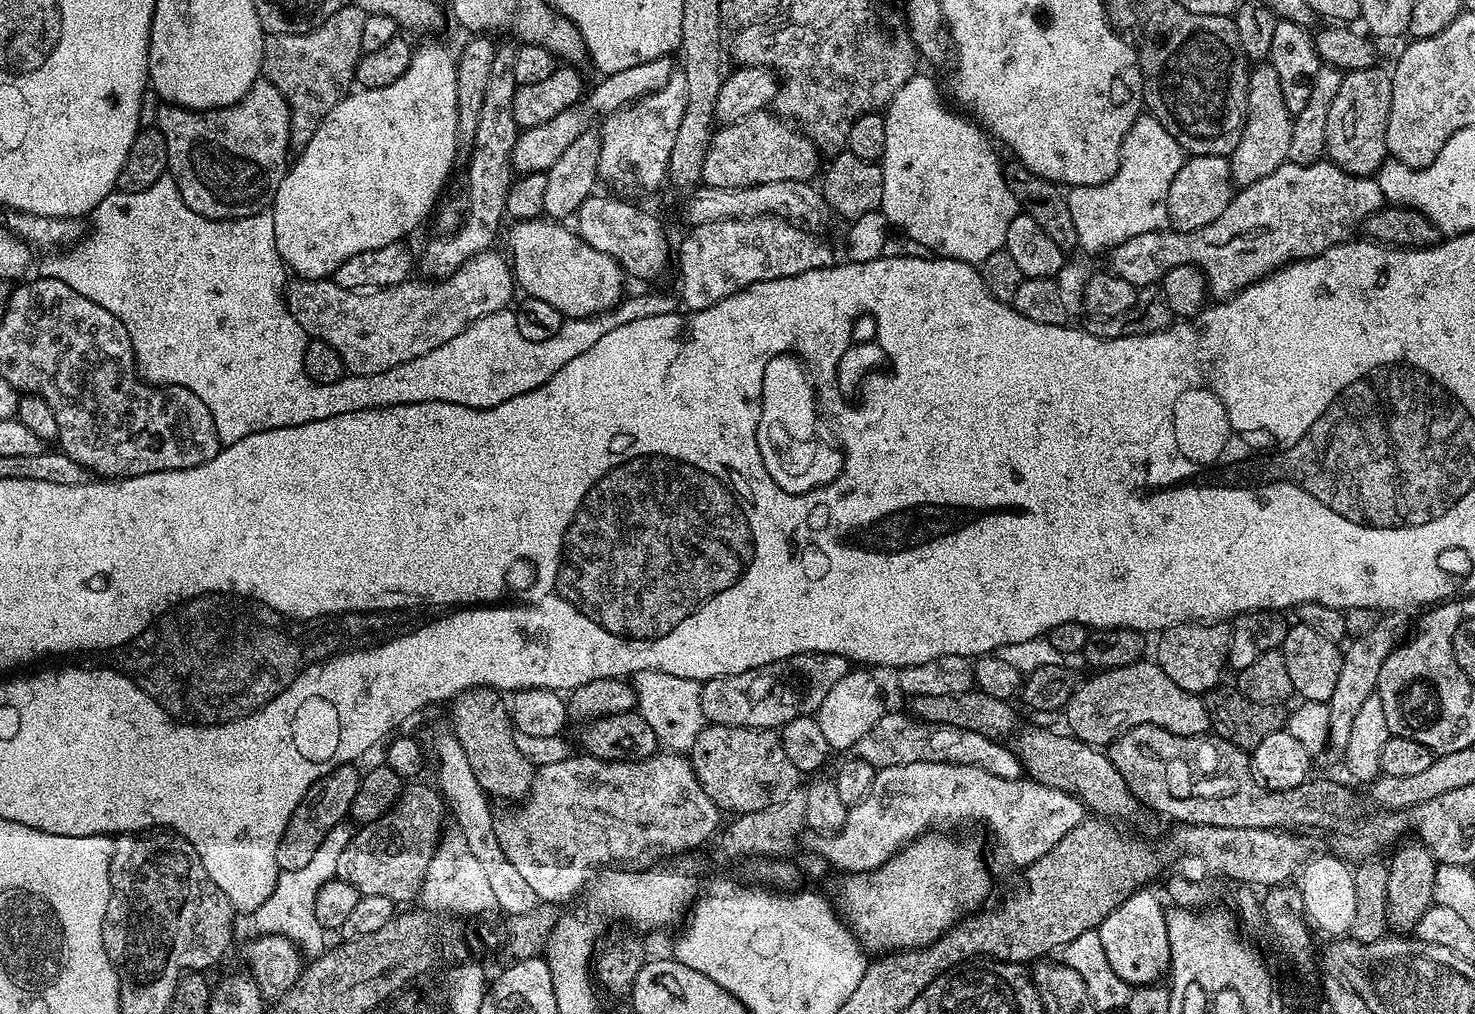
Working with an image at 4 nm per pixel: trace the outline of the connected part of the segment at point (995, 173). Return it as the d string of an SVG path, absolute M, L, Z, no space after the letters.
M923 74L911 76L899 88L883 117L886 122L886 150L882 161L884 181L879 211L883 212L889 225L899 235L908 236L940 258L978 266L990 258L990 254L1001 251L1006 242L1006 230L1018 214L1018 205L1012 185L1004 177L1005 165L1000 164L988 145L989 137L971 119L968 121L955 116L940 101L935 82Z

